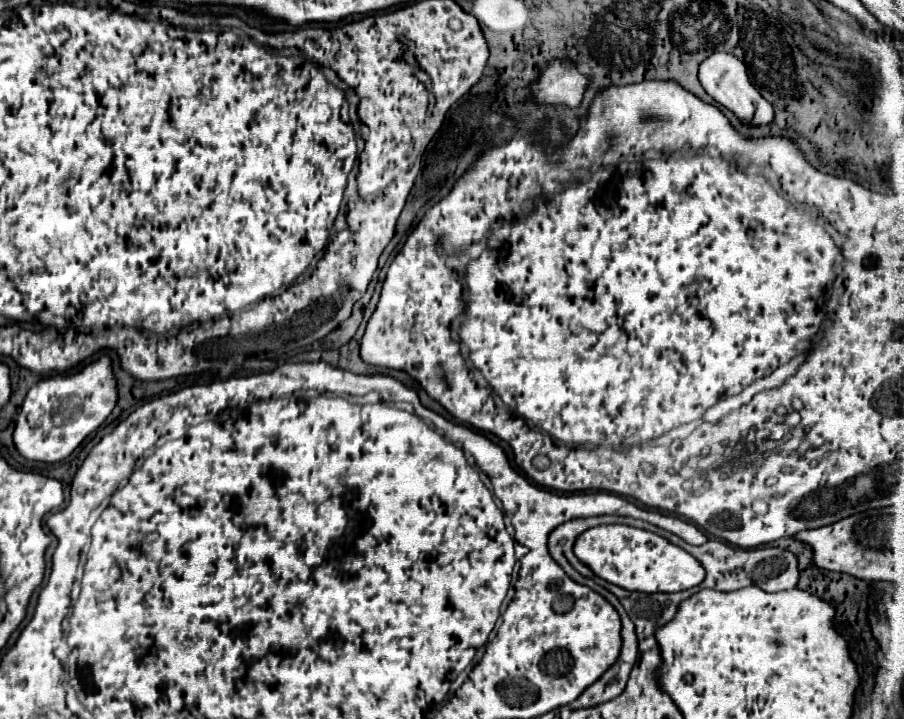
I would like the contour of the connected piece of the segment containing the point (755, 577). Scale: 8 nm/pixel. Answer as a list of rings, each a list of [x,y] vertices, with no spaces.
[[[730,546],[730,560],[702,560],[708,576],[700,584],[700,588],[712,588],[720,592],[732,592],[746,586],[758,586],[764,592],[780,592],[792,590],[798,580],[798,564],[796,556],[784,548],[734,548]]]

